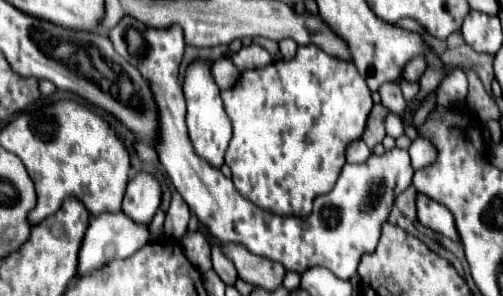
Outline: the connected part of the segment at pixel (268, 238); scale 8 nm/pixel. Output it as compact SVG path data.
M126 16L126 18L122 18L122 24L116 24L108 32L108 38L112 40L116 52L120 52L120 56L124 56L124 60L128 60L130 64L136 64L136 68L140 68L140 72L144 72L144 76L148 76L148 80L152 80L152 90L156 92L156 100L160 100L160 126L162 128L160 128L160 140L156 144L158 158L160 158L164 170L168 172L172 184L176 186L180 196L190 206L190 212L194 212L198 216L198 220L206 226L208 234L212 234L220 242L240 242L250 252L266 256L270 260L276 260L286 270L294 270L300 274L312 266L324 266L342 280L348 280L356 274L360 256L376 250L376 244L382 234L382 224L388 220L394 198L412 184L414 170L410 166L408 150L392 148L392 150L386 150L384 156L370 156L366 162L360 162L360 164L346 162L336 186L328 194L318 196L314 200L314 210L308 218L276 216L276 214L264 212L264 210L256 208L250 200L242 198L230 178L226 178L218 168L212 168L206 160L202 160L194 152L194 146L190 142L186 122L184 122L186 104L184 104L184 96L182 96L182 86L178 82L178 66L180 66L180 60L184 54L182 28L178 24L172 24L168 28L150 28L150 26L142 24L140 20Z

